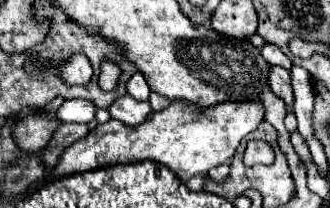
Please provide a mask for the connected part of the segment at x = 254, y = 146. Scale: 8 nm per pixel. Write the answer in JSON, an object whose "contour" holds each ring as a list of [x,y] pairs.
{"contour":[[[255,139],[255,141],[249,141],[249,143],[247,143],[243,163],[247,163],[249,167],[253,167],[255,163],[271,165],[273,161],[275,161],[275,155],[273,155],[271,145],[267,145],[265,141],[259,141],[259,139]]]}

